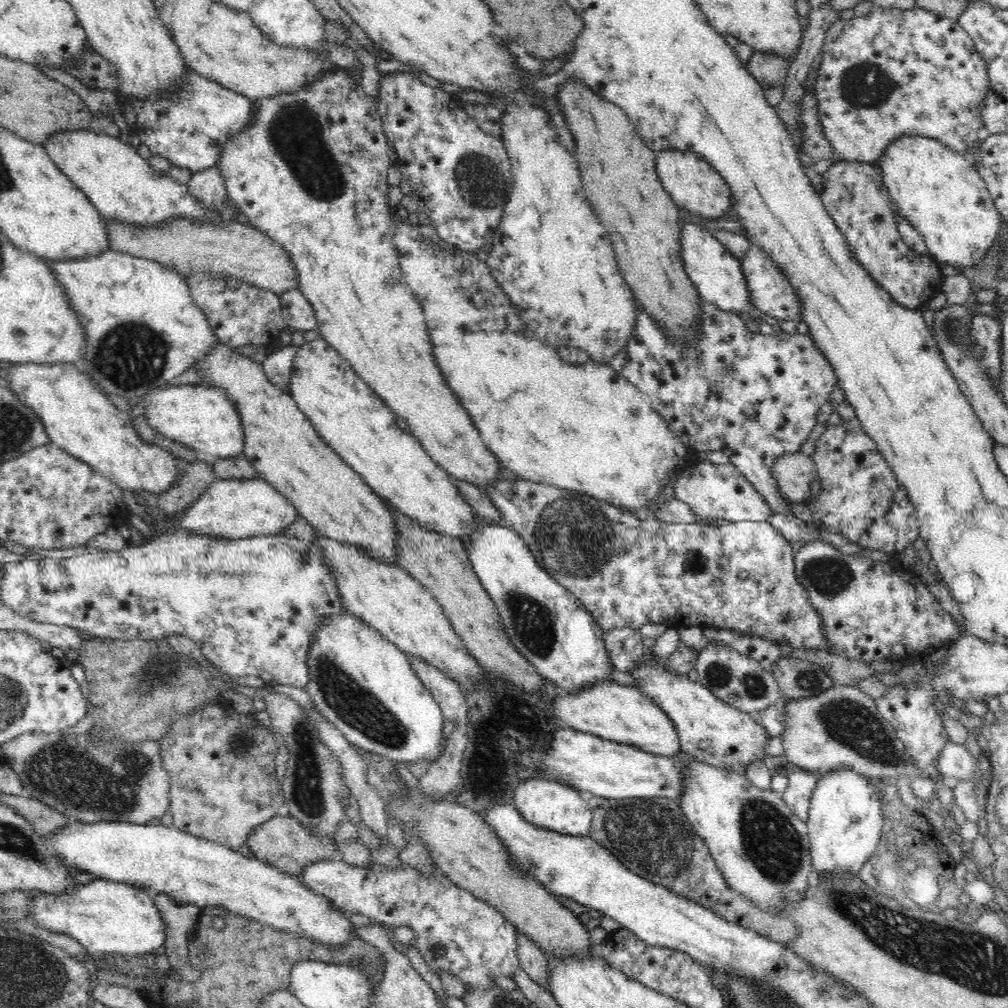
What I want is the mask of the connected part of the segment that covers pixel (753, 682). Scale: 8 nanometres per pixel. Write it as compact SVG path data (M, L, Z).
M708 643L699 652L695 669L698 681L726 704L746 713L753 713L772 706L782 696L775 676L764 669L760 662L721 643Z

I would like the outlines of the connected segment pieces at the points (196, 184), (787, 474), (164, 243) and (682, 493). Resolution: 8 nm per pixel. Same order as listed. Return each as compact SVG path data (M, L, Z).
M217 165L193 173L186 185L205 210L218 210L227 198L224 177Z
M802 453L780 456L772 466L771 475L780 493L791 503L806 503L811 496L812 482L820 481L814 459Z
M182 217L162 221L151 227L138 227L105 219L105 229L112 251L152 259L183 277L211 272L227 274L262 290L271 290L278 294L298 289L297 272L289 254L267 234L235 220L196 221Z
M696 462L694 466L684 466L674 482L674 496L677 500L685 502L693 510L698 519L705 522L713 520L718 523L725 522L768 522L772 510L765 499L740 473L734 464L710 464L710 462Z

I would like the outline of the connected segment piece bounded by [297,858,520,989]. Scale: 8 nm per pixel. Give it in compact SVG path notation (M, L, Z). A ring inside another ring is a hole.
M342 859L317 860L306 865L297 877L348 913L374 918L389 931L400 926L412 928L414 946L437 974L448 972L464 985L490 989L497 987L496 977L513 978L518 972L518 930L495 907L454 885L435 865L432 874L425 876L401 861L395 869L389 869L371 860L368 866L350 866ZM435 947L442 947L444 954L437 956Z

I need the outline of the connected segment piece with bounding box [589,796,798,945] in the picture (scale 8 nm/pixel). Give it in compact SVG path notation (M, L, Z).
M594 796L594 798L590 798L589 807L592 811L589 836L616 855L617 859L634 874L639 874L650 882L666 887L674 894L680 895L680 898L689 898L692 902L720 915L726 922L743 926L776 943L785 945L792 942L792 939L798 938L797 926L789 918L780 917L764 910L744 898L740 893L732 890L712 855L710 855L708 845L684 816L678 800L658 797L608 800L608 798L596 798Z

